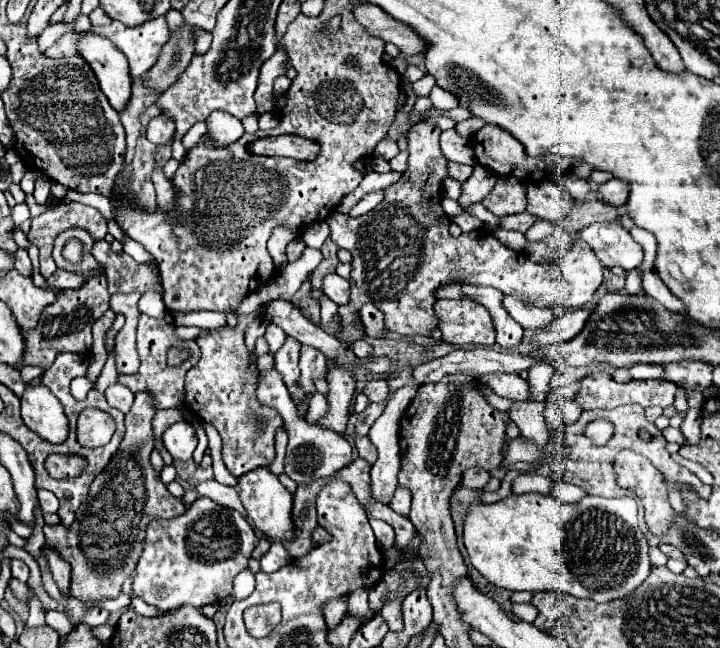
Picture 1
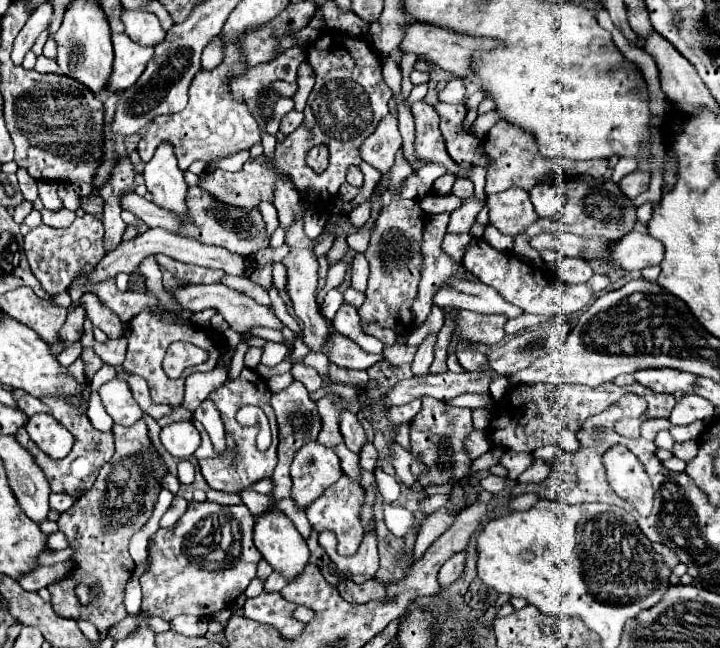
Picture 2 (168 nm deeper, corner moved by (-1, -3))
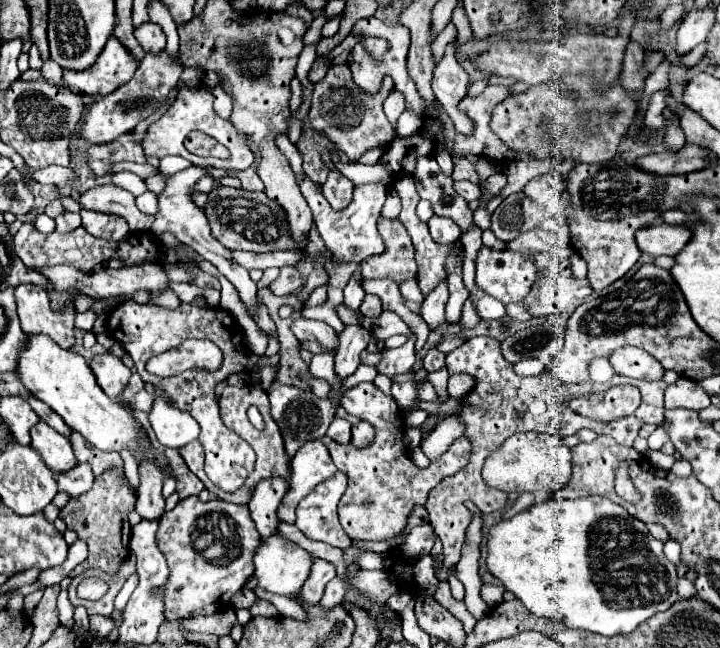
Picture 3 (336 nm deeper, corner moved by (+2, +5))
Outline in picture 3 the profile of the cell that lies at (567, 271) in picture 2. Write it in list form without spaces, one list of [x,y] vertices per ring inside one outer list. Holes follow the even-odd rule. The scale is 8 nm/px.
[[[574,253],[574,255],[570,257],[570,269],[572,269],[574,277],[586,279],[586,265],[584,265],[584,259],[582,259],[578,253]]]

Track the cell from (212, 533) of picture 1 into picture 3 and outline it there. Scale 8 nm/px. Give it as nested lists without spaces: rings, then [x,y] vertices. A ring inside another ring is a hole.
[[[188,497],[180,501],[172,511],[164,513],[158,533],[156,545],[166,557],[170,567],[170,581],[166,585],[166,619],[184,619],[196,615],[212,615],[230,607],[236,591],[244,587],[244,583],[252,577],[252,557],[254,549],[260,547],[260,535],[252,525],[252,517],[248,517],[246,505],[228,505],[226,501],[212,499],[202,503],[198,497]]]

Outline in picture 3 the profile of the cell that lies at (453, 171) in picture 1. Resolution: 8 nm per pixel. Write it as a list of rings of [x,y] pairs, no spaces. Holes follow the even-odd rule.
[[[456,181],[456,183],[454,183],[454,189],[456,189],[456,193],[458,193],[460,197],[464,197],[466,201],[480,199],[480,195],[482,195],[480,187],[474,185],[474,183],[470,183],[470,181]]]

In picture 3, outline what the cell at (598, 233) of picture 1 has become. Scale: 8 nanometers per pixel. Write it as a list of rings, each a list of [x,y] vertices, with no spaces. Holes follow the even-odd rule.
[[[652,225],[648,229],[640,229],[636,233],[636,243],[640,245],[640,251],[650,253],[654,257],[658,255],[678,255],[684,245],[690,241],[692,231],[686,225]]]

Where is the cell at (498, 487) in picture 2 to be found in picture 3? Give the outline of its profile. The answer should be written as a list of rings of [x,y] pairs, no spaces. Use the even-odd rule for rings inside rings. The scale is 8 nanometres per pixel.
[[[516,433],[508,437],[500,449],[492,453],[492,457],[486,459],[482,477],[486,485],[500,489],[504,493],[534,493],[542,501],[556,497],[556,493],[568,483],[572,475],[572,461],[570,461],[570,449],[564,445],[564,441],[556,435],[546,433]]]

